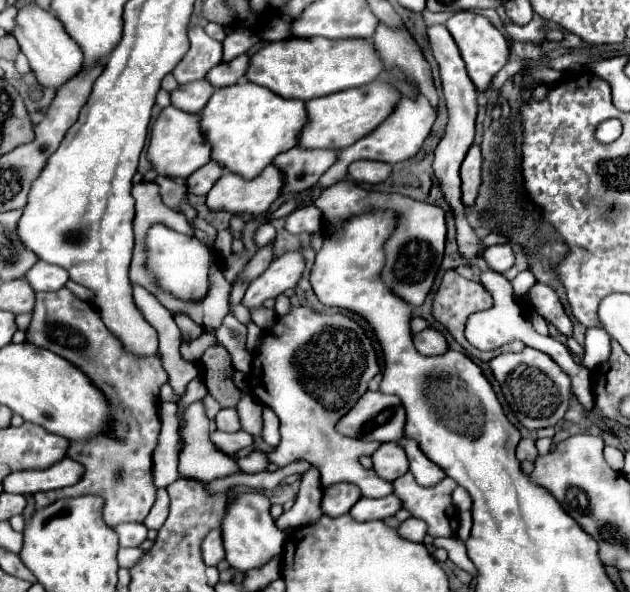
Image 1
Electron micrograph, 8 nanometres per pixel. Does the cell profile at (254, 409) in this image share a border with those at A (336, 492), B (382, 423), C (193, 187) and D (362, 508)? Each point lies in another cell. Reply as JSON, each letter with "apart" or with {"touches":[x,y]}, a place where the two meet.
{"A":"apart","B":"apart","C":"apart","D":"apart"}

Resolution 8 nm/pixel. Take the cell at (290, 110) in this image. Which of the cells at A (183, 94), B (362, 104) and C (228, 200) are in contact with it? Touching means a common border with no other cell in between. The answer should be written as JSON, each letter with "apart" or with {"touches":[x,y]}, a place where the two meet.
{"A":{"touches":[207,101]},"B":{"touches":[303,124]},"C":{"touches":[245,178]}}

